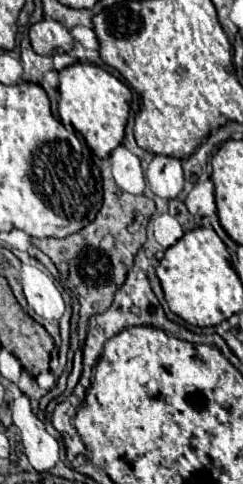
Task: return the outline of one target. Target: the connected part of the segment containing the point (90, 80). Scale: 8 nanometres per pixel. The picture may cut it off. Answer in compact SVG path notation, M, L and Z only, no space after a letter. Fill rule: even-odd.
M74 63L62 69L58 75L59 117L61 113L70 117L74 129L82 133L86 145L94 151L96 157L100 159L108 157L124 139L124 129L130 117L130 101L132 101L130 89L116 75L88 63Z

